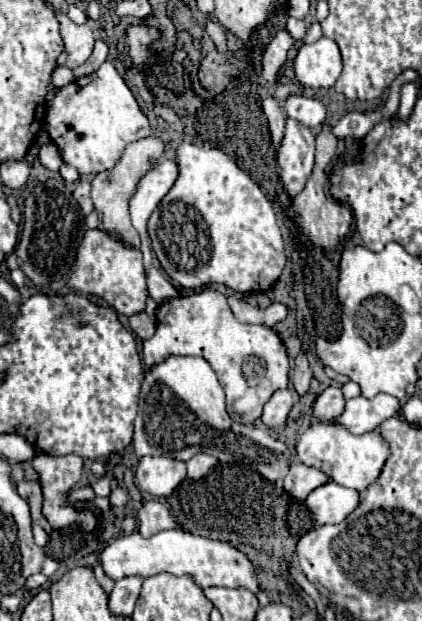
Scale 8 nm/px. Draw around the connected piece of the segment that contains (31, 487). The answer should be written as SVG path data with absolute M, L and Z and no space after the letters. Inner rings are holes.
M19 481L17 483L17 491L19 495L29 503L31 509L31 517L33 523L41 525L47 533L51 533L51 527L47 523L47 519L41 515L41 505L43 505L43 497L41 497L41 485L37 481Z

